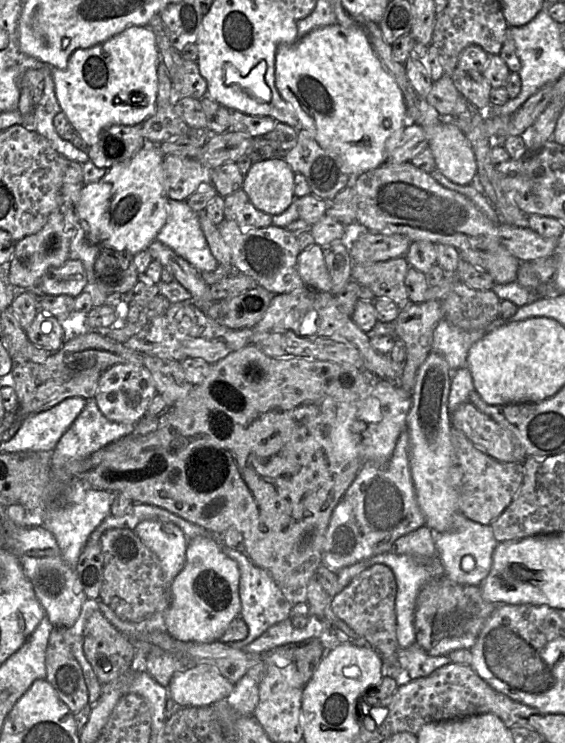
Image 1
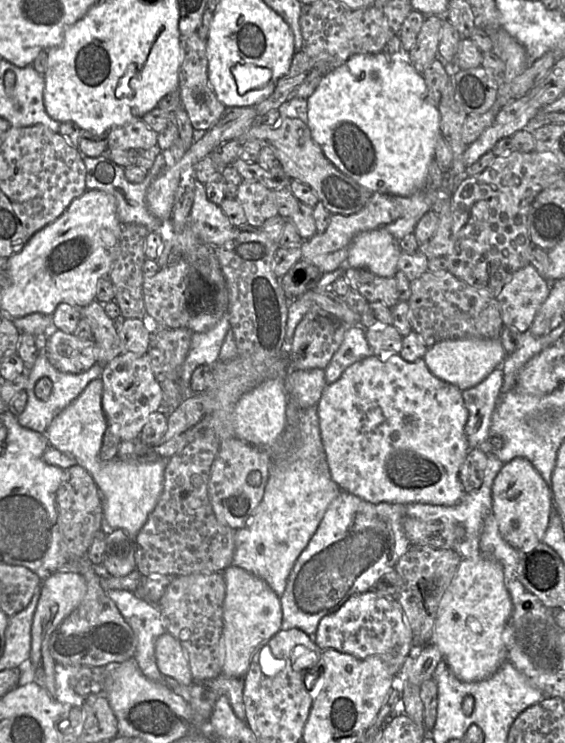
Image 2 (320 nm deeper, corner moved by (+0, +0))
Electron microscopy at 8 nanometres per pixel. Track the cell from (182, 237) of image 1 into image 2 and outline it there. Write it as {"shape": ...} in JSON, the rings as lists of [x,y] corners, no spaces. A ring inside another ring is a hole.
{"shape":[[[163,153],[157,155],[152,168],[148,171],[146,178],[141,183],[129,182],[125,177],[125,168],[103,155],[98,157],[82,156],[82,159],[86,167],[86,189],[96,189],[112,194],[116,199],[117,215],[122,224],[137,223],[144,225],[150,232],[160,231],[162,221],[148,209],[146,193],[151,183],[164,172],[166,162]]]}

